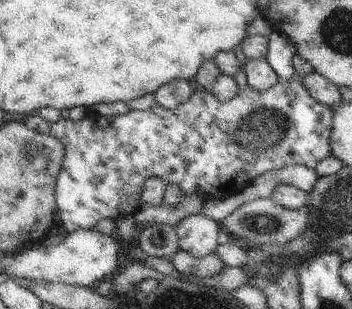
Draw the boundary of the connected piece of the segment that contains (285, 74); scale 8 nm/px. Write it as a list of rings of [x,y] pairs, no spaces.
[[[272,32],[268,37],[269,65],[281,80],[288,80],[296,73],[292,59],[296,54],[296,45],[283,32]]]

